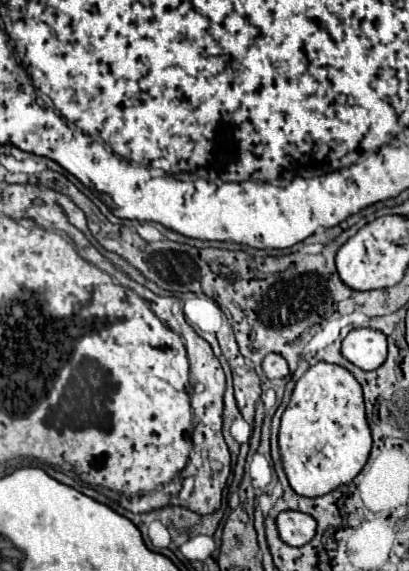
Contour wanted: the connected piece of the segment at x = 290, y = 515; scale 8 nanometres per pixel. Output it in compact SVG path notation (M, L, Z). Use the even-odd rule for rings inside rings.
M284 511L276 519L280 539L290 547L302 547L316 535L316 521L302 511Z

